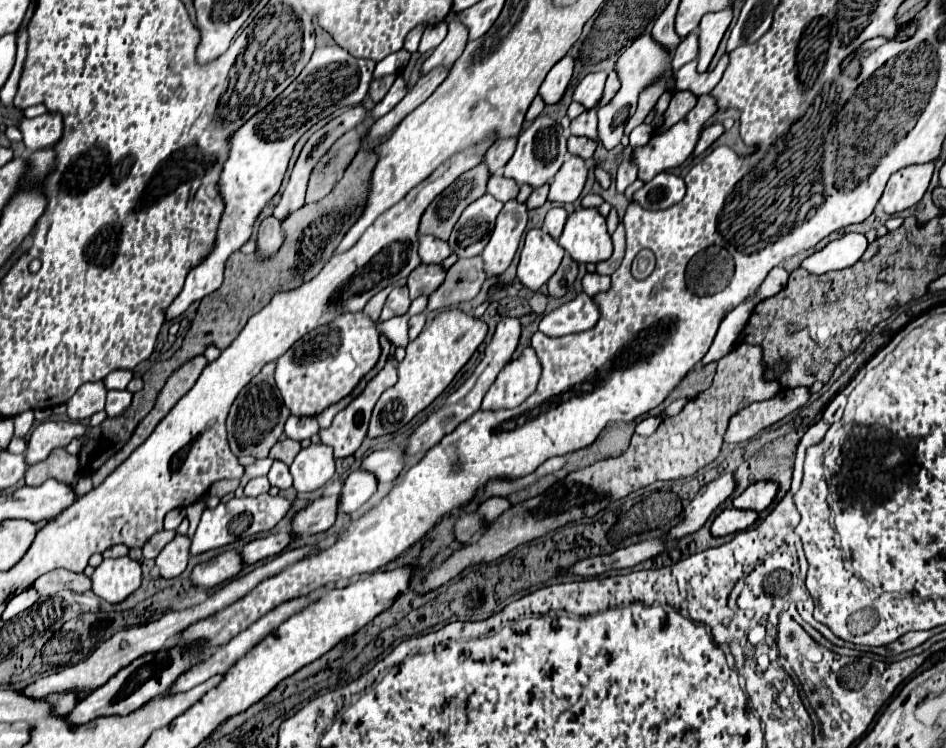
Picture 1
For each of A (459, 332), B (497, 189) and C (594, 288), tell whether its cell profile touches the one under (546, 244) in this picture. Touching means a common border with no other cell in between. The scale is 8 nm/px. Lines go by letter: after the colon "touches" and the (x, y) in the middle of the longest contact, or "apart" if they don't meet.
A: apart
B: apart
C: apart

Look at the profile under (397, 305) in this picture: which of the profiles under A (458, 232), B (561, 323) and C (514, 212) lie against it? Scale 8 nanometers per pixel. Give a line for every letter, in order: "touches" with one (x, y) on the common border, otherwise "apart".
A: apart
B: apart
C: apart

